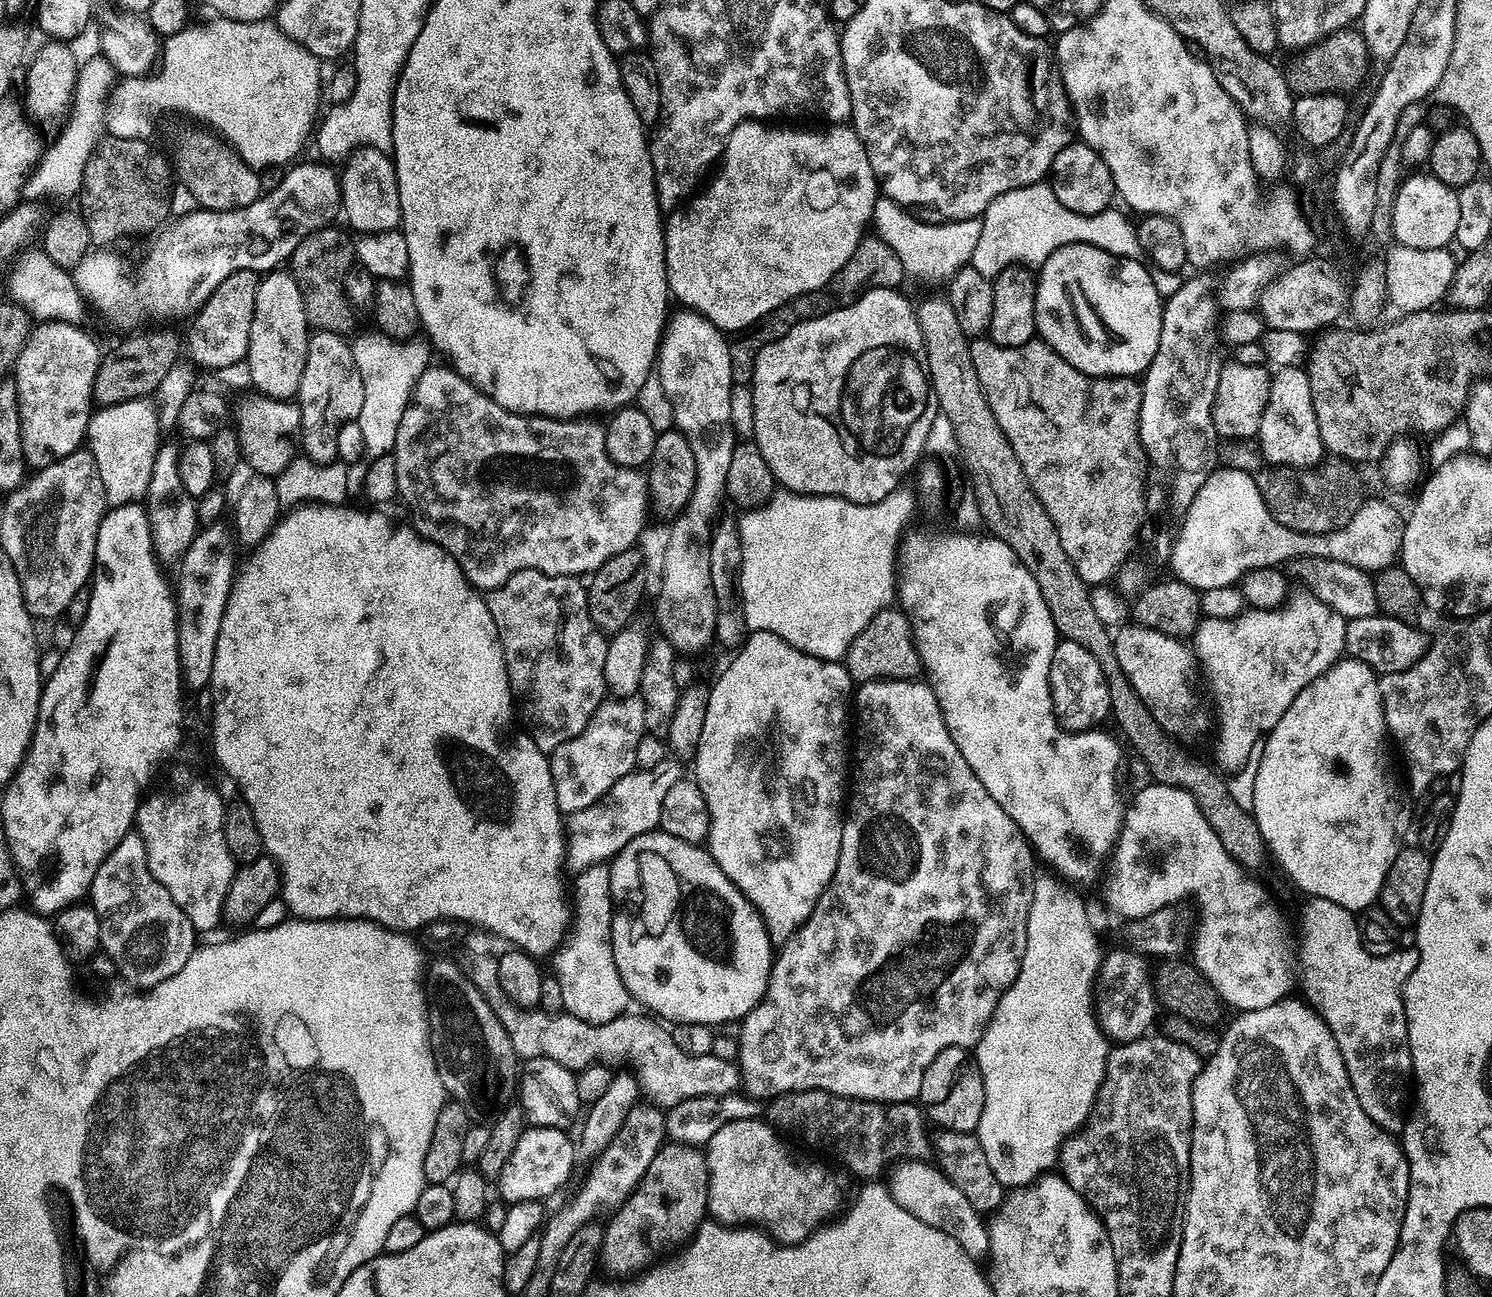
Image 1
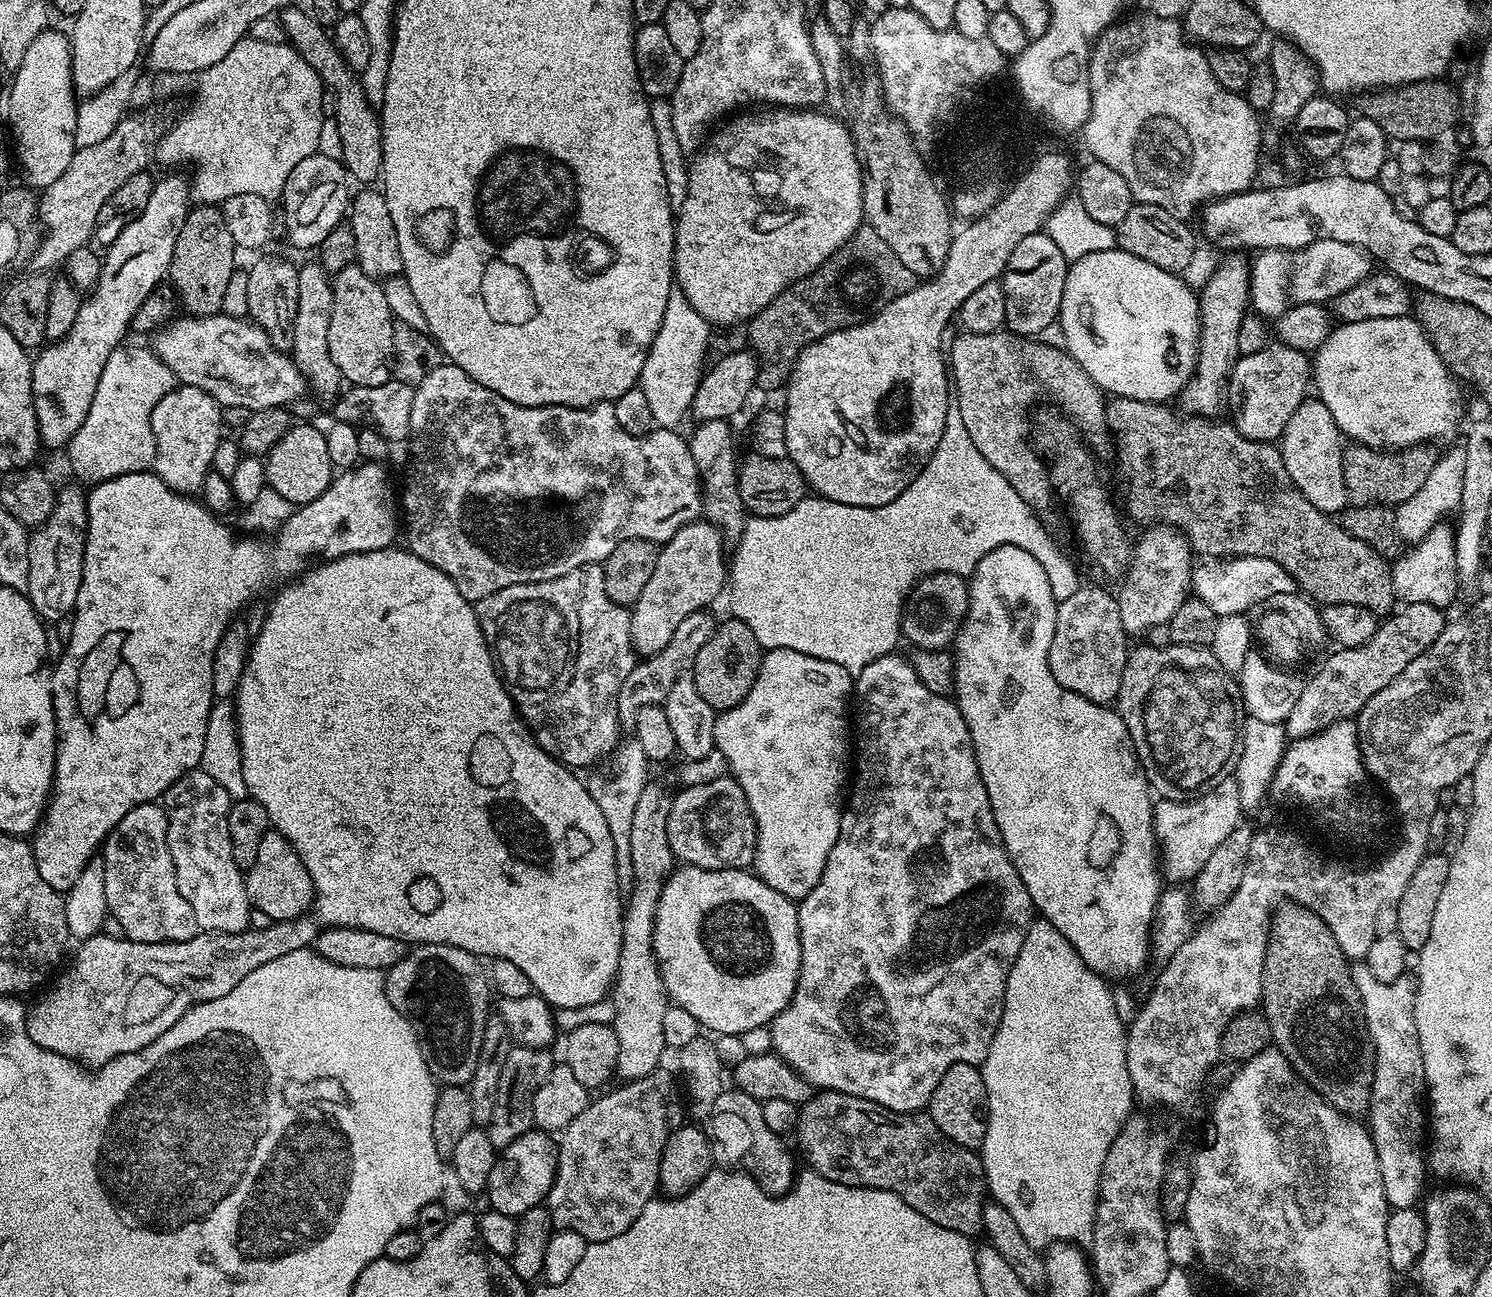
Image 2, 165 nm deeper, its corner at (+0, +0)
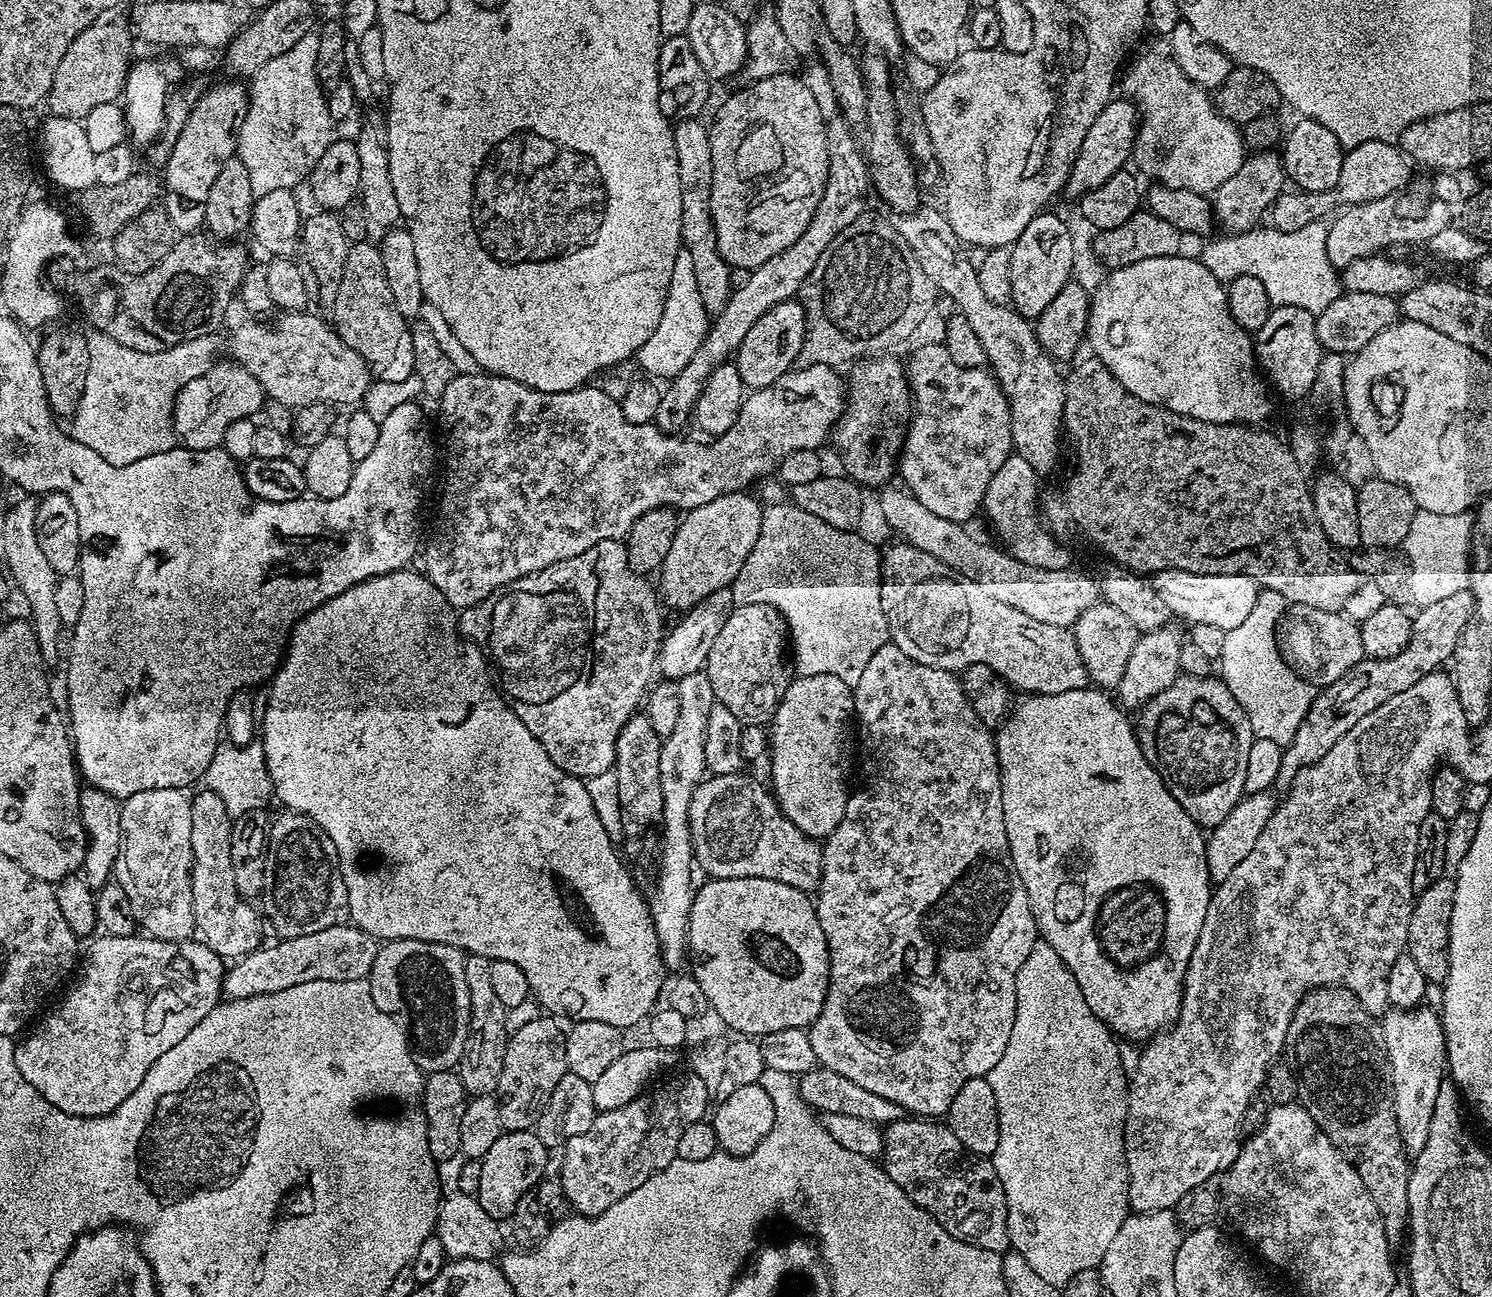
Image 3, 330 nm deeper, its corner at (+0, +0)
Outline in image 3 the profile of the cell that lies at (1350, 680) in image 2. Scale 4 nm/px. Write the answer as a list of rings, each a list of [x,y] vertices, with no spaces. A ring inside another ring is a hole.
[[[1467,590],[1421,607],[1420,613],[1415,613],[1412,637],[1402,654],[1385,660],[1362,659],[1358,666],[1338,678],[1338,682],[1321,687],[1313,697],[1302,726],[1284,748],[1275,787],[1281,790],[1291,788],[1294,774],[1298,774],[1298,770],[1321,760],[1333,748],[1334,742],[1338,742],[1338,738],[1342,738],[1342,734],[1346,734],[1346,730],[1352,729],[1359,720],[1366,718],[1370,710],[1378,710],[1378,706],[1394,698],[1394,694],[1402,694],[1402,690],[1414,686],[1414,682],[1418,682],[1426,674],[1447,665],[1458,646],[1462,630],[1466,630],[1466,622],[1470,622],[1475,601],[1471,591]]]

